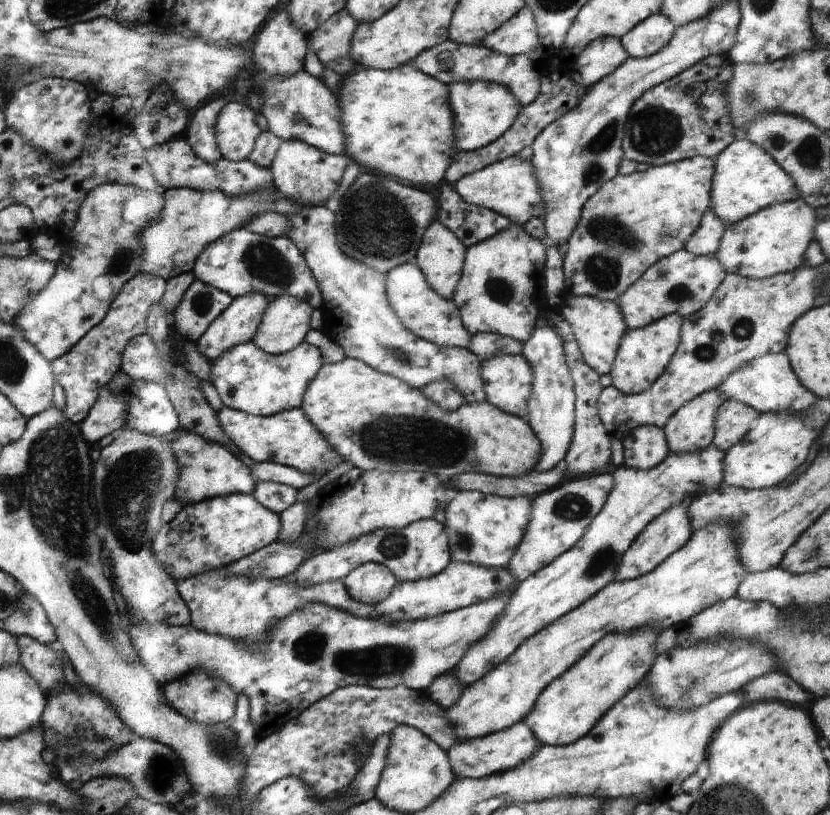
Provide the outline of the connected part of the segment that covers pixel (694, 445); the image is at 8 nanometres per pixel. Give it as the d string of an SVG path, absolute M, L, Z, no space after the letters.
M720 389L702 393L666 420L663 429L670 453L694 452L712 445L717 412L724 399Z

